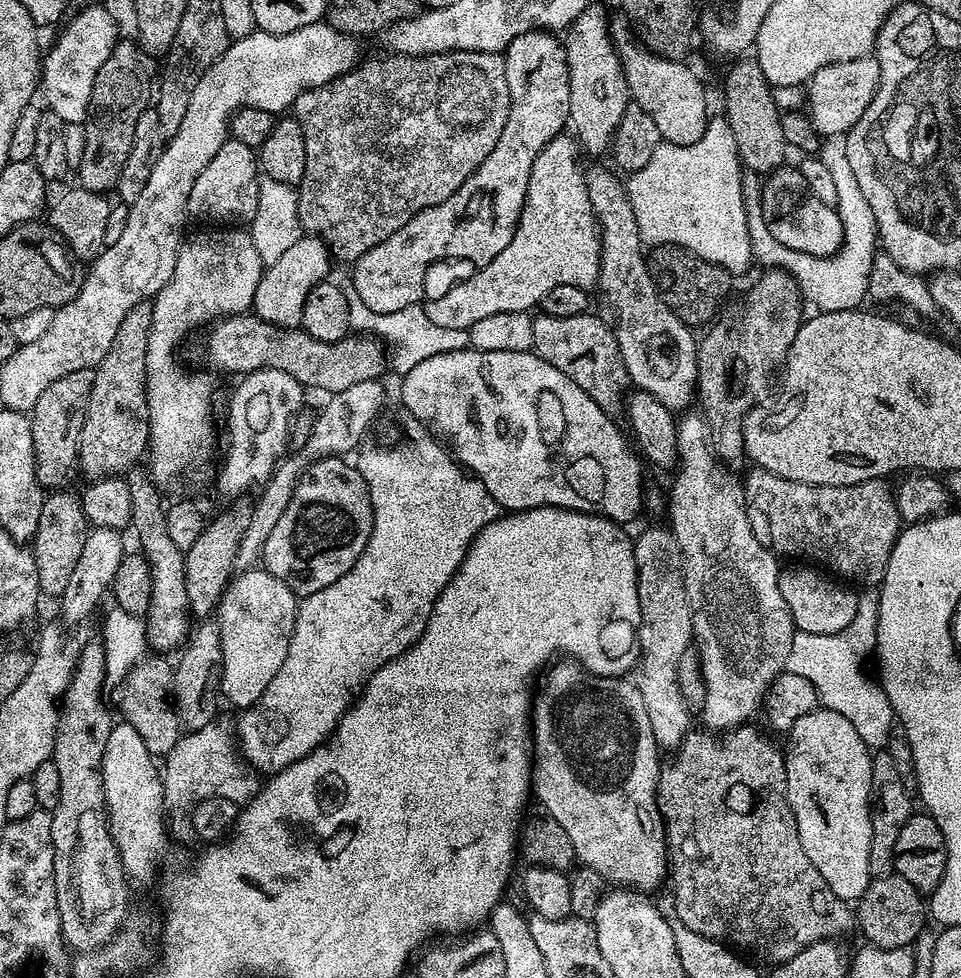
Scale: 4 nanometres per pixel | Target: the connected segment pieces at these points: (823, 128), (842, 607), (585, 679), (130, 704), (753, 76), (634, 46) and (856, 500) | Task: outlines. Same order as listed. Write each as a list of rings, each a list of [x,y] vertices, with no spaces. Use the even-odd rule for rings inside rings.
[[[863,56],[823,67],[808,82],[808,117],[821,137],[845,135],[857,124],[880,85],[881,67],[876,58]]]
[[[790,566],[783,569],[779,578],[779,590],[791,612],[797,631],[812,634],[840,633],[857,616],[859,595],[841,581],[825,575],[812,566]],[[804,567],[804,568],[800,568]]]
[[[560,658],[555,661],[543,673],[542,676],[542,684],[544,680],[544,689],[539,689],[538,695],[534,700],[534,707],[532,710],[532,740],[534,741],[534,767],[532,770],[532,787],[534,789],[534,796],[540,799],[540,804],[545,813],[547,815],[552,816],[554,818],[554,822],[558,822],[558,826],[562,826],[562,830],[566,830],[567,836],[570,838],[570,843],[574,845],[574,850],[576,851],[576,859],[577,861],[582,862],[583,867],[589,868],[590,870],[598,870],[598,874],[602,874],[602,878],[609,885],[619,886],[624,890],[635,890],[641,894],[648,894],[647,892],[652,892],[656,887],[659,886],[660,883],[665,883],[666,873],[668,872],[668,839],[664,836],[664,819],[662,818],[662,814],[658,810],[658,802],[656,801],[656,787],[658,786],[658,782],[660,781],[660,770],[662,767],[662,759],[660,760],[660,755],[662,755],[661,749],[658,747],[656,743],[656,739],[654,738],[654,730],[650,730],[650,717],[646,715],[646,705],[642,702],[642,694],[638,694],[638,690],[636,689],[635,683],[631,679],[621,678],[618,676],[595,676],[592,672],[584,671],[582,665],[577,664],[575,660],[571,658]]]
[[[151,658],[141,660],[129,670],[121,684],[115,685],[116,704],[114,703],[114,708],[119,715],[120,712],[124,715],[121,716],[123,723],[134,726],[134,730],[138,730],[144,751],[154,758],[165,758],[179,742],[182,725],[180,714],[172,702],[173,665],[164,661],[167,659],[156,659],[160,660],[151,660]]]
[[[740,58],[733,64],[736,65],[729,70],[728,77],[724,80],[723,115],[734,134],[741,165],[752,173],[771,174],[786,164],[781,109],[776,109],[776,100],[772,97],[774,89],[756,65],[755,59]]]
[[[623,18],[611,21],[610,35],[620,56],[622,70],[626,74],[628,95],[653,118],[661,141],[670,144],[698,142],[708,125],[710,111],[708,112],[708,100],[704,97],[704,88],[700,85],[699,78],[687,68],[689,65],[655,56],[649,48],[633,38],[631,27]]]
[[[753,467],[751,471],[752,473],[748,477],[745,475],[742,480],[744,494],[749,505],[757,504],[760,507],[764,524],[768,527],[767,539],[777,557],[789,556],[792,562],[811,562],[849,585],[865,584],[868,587],[865,589],[868,590],[875,589],[884,581],[894,542],[902,531],[900,512],[896,508],[893,493],[890,488],[888,492],[887,486],[884,485],[887,483],[868,480],[865,484],[854,486],[810,486],[778,478],[778,474],[770,474],[765,468]]]

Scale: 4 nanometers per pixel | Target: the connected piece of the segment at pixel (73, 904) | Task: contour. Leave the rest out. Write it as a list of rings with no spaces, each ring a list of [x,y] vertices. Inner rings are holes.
[[[99,639],[92,640],[89,644],[87,641],[81,647],[74,674],[58,704],[60,717],[51,759],[54,766],[58,766],[59,775],[58,806],[51,809],[50,822],[50,838],[54,846],[54,890],[60,915],[60,934],[64,937],[65,945],[69,949],[72,947],[73,953],[84,950],[98,951],[107,946],[122,926],[124,915],[130,907],[130,880],[108,829],[108,807],[102,782],[102,758],[106,754],[106,742],[110,739],[110,730],[114,723],[113,709],[109,705],[108,709],[100,697],[104,688],[106,689],[106,658],[103,643]]]

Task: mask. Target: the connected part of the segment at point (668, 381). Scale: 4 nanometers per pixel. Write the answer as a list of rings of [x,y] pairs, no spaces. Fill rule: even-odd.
[[[592,168],[584,172],[590,206],[600,227],[598,314],[614,334],[629,383],[637,390],[652,394],[673,412],[680,412],[691,400],[693,403],[697,391],[698,340],[693,329],[682,323],[657,288],[648,269],[638,221],[634,218],[625,185],[609,168]]]

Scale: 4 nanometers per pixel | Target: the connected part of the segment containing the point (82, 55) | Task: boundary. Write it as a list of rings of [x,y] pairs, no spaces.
[[[84,8],[70,20],[59,29],[60,37],[53,42],[52,49],[49,52],[47,49],[38,84],[42,96],[44,92],[43,103],[47,111],[58,114],[65,124],[83,124],[88,119],[88,103],[94,90],[94,78],[102,62],[110,58],[110,50],[116,44],[118,33],[115,18],[104,8]]]

